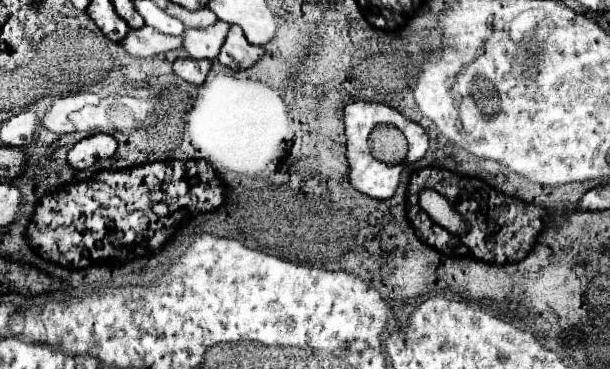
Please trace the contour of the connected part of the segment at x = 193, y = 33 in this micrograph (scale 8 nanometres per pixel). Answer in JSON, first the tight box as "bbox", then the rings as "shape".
{"bbox":[183,21,229,59],"shape":[[[217,21],[215,25],[205,29],[185,29],[183,49],[193,59],[217,59],[227,31],[229,31],[229,25],[225,21]]]}

